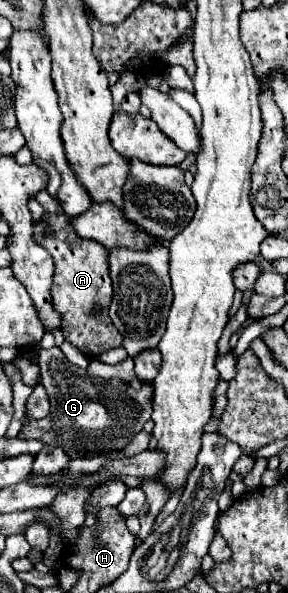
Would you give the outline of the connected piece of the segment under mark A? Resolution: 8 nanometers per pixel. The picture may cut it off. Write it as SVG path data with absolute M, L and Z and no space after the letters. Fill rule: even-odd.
M43 214L43 218L33 224L33 238L53 256L55 262L51 294L57 312L65 316L65 328L63 328L65 340L75 348L79 348L89 358L95 358L105 350L121 346L123 336L113 326L107 314L113 288L111 288L109 262L107 262L109 252L105 250L105 246L79 238L65 214ZM95 302L97 302L97 316L93 316Z

